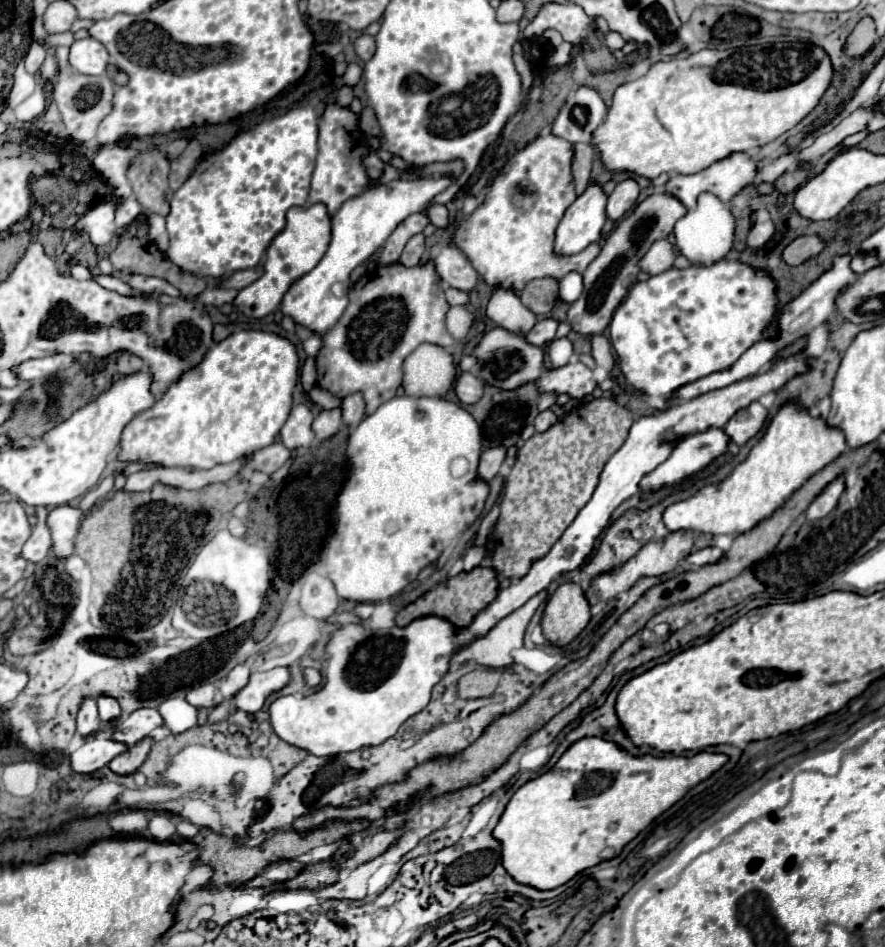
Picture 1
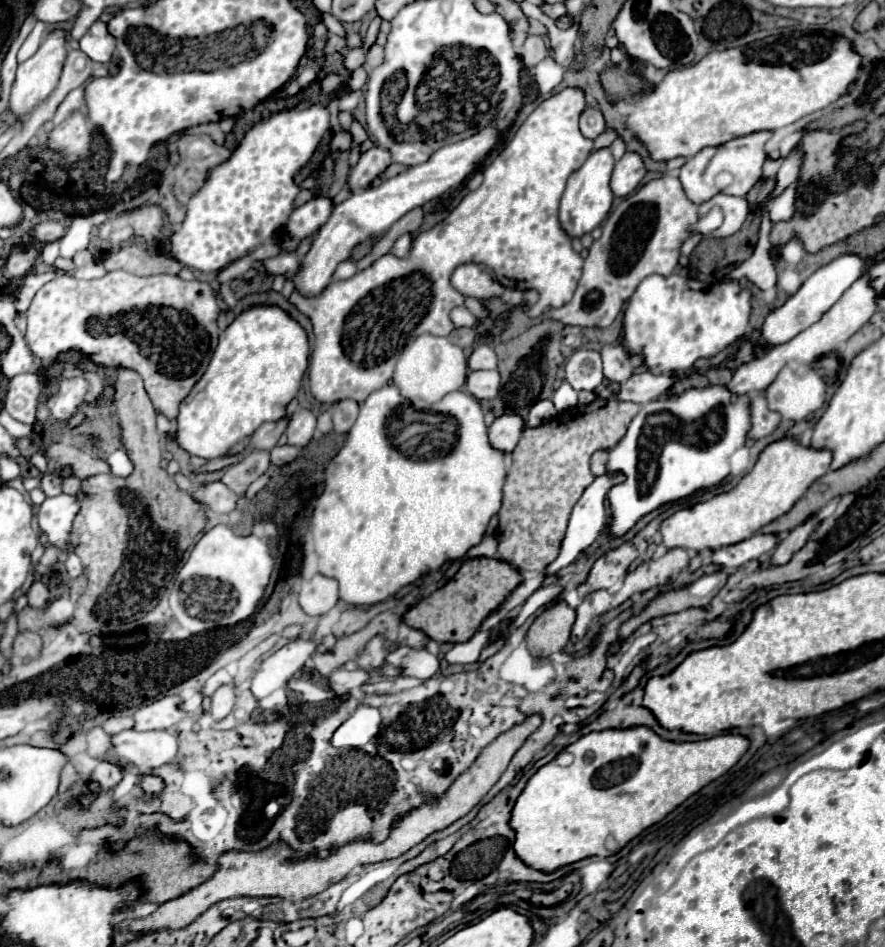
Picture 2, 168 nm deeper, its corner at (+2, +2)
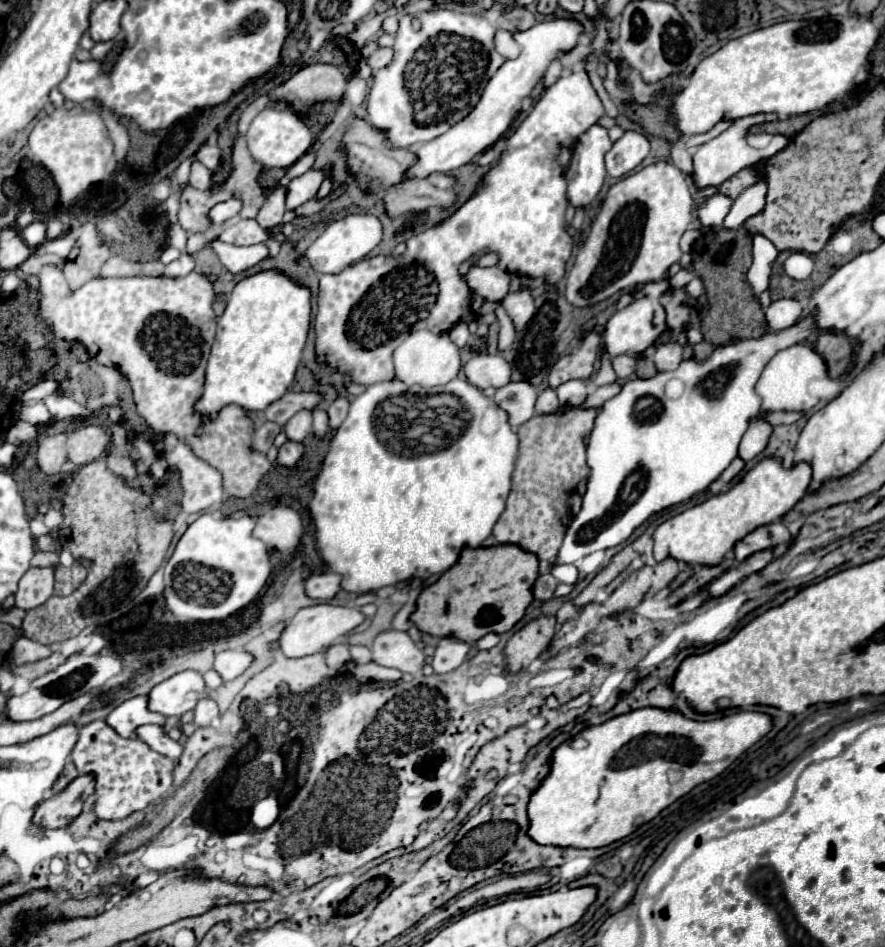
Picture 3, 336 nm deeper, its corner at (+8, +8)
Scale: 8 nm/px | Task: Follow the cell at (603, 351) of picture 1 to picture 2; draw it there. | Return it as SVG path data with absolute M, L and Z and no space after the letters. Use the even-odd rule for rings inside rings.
M605 345L601 349L601 355L603 355L603 373L607 381L625 383L633 375L633 367L623 345Z

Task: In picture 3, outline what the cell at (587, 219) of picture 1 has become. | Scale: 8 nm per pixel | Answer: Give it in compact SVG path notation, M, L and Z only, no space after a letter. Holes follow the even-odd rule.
M593 125L575 145L573 159L565 171L567 199L575 209L589 207L605 183L605 153L611 149L607 129Z

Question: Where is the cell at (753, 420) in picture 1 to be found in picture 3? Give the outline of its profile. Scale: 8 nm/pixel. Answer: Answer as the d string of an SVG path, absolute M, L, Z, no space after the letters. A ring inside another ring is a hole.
M767 411L765 413L765 421L769 421L769 425L783 425L783 423L795 423L803 413L789 413L789 411L779 411L779 413L773 413L773 411Z

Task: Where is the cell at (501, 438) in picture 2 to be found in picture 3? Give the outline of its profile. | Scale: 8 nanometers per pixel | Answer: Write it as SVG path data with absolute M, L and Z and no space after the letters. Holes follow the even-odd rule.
M519 381L519 383L507 383L505 387L497 389L495 397L497 405L501 405L501 409L505 409L505 413L509 415L509 425L521 425L525 421L529 421L535 411L535 391L527 381Z

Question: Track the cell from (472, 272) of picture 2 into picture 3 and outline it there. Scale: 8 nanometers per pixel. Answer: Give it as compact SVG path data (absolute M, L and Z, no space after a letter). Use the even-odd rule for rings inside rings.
M473 263L463 275L469 289L489 301L501 301L507 295L509 279L509 273L501 271L499 267L479 267L477 263Z

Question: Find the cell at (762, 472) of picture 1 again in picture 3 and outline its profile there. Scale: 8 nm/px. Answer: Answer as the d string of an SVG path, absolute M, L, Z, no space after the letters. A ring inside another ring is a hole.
M765 457L753 469L749 469L739 483L735 483L727 493L709 497L707 501L685 509L683 513L663 521L655 529L655 559L675 557L687 563L717 565L729 553L735 541L743 539L753 529L773 523L783 517L809 489L811 465L801 461L785 467L777 457Z

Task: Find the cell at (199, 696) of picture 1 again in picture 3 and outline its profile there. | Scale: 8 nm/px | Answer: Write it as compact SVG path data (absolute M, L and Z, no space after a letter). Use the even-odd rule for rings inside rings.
M223 651L215 657L213 669L221 675L223 681L231 681L237 675L241 675L251 665L251 661L253 657L245 651Z

